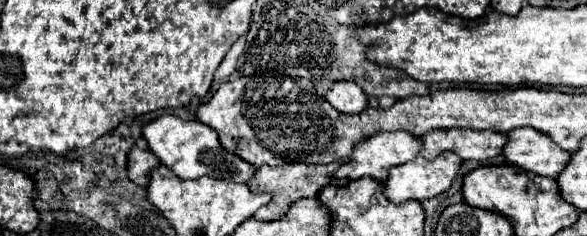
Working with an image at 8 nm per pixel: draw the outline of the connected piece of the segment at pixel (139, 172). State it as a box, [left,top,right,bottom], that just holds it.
[128,148,160,186]

